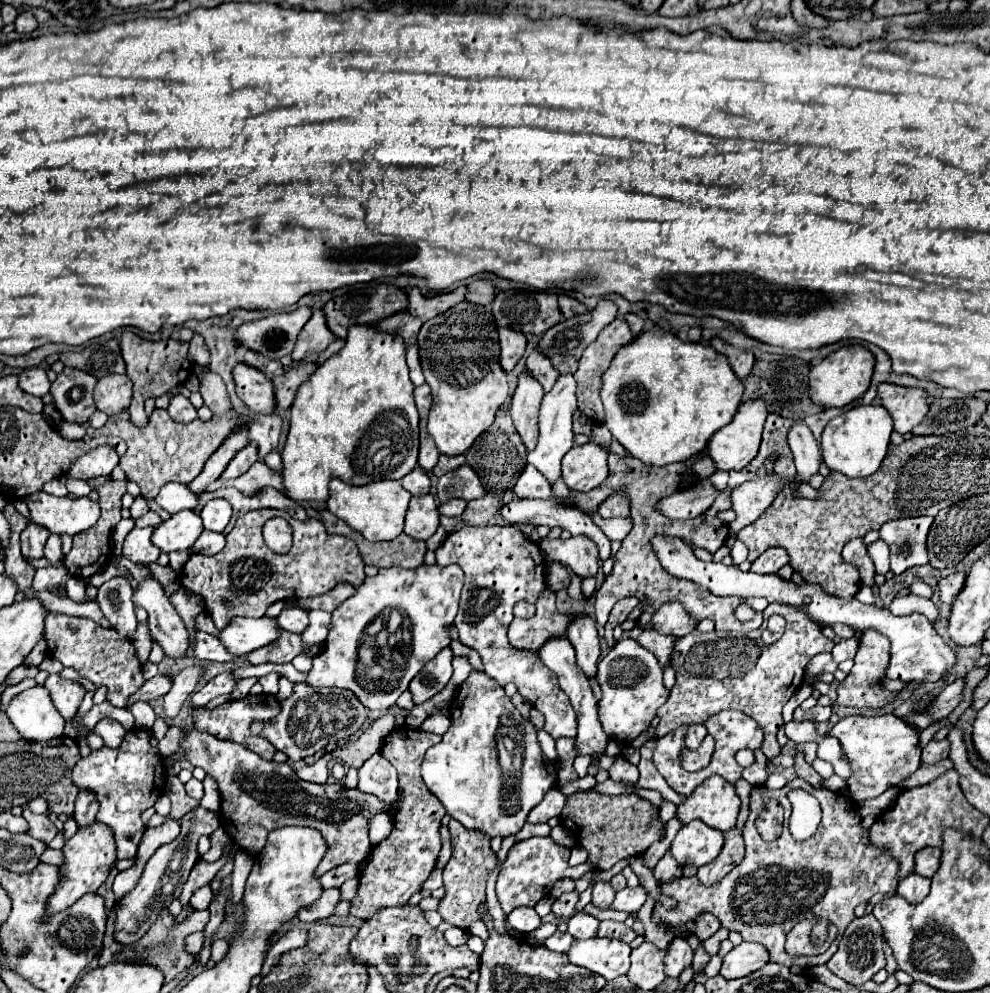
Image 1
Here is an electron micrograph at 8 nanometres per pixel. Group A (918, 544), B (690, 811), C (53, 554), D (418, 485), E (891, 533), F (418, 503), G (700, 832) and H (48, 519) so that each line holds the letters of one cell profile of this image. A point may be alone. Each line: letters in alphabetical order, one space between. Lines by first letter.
A E
B
C
D
F
G
H

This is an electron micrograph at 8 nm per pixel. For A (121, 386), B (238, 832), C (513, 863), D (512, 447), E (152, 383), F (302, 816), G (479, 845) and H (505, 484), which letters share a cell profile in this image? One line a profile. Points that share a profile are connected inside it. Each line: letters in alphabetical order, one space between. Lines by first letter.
A
B F
C
D H
E
G

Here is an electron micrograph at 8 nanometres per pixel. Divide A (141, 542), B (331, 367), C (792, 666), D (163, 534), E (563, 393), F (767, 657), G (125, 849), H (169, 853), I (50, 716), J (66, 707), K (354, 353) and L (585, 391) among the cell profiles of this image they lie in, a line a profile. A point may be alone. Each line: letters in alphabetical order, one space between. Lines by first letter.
A
B K
C F
D
E
G
H
I
J
L

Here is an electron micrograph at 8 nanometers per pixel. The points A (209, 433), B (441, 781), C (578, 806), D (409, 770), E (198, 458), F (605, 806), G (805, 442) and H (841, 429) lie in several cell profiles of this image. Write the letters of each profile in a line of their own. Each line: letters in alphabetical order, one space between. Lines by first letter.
A E
B
C F
D
G
H

